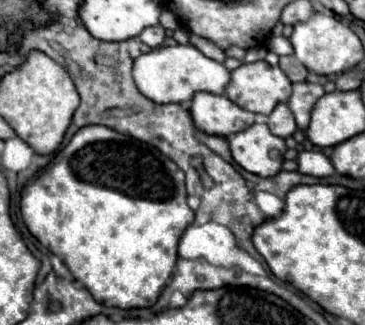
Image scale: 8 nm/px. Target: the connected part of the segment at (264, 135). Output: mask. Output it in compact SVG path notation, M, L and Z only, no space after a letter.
M254 124L238 134L228 136L234 160L260 178L272 178L282 172L286 144L282 138L270 134L266 124Z

